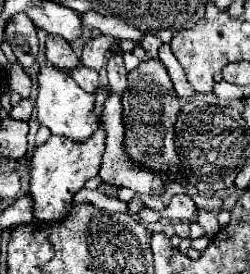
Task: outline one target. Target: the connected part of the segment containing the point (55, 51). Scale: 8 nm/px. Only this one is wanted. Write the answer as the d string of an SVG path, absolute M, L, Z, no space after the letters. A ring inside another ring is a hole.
M48 34L48 38L46 38L46 58L56 68L66 70L66 72L78 68L78 64L80 64L80 60L78 60L76 52L72 50L72 46L64 38L54 36L54 34Z

